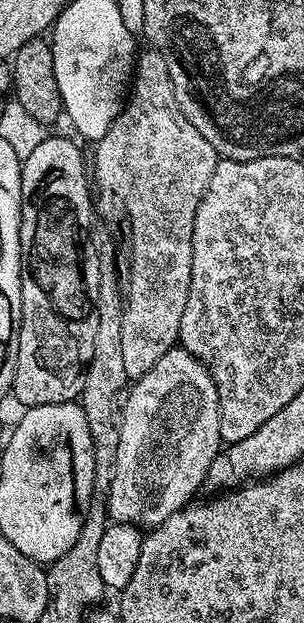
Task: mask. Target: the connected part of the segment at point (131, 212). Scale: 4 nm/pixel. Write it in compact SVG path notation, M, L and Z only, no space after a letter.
M146 48L138 53L135 59L135 69L131 79L131 93L127 101L121 108L120 114L113 119L111 128L107 128L107 136L103 136L95 143L97 150L91 154L91 174L95 179L95 186L101 189L101 194L105 198L114 198L121 205L121 210L125 213L125 222L129 225L129 287L123 290L124 306L122 308L122 344L123 344L123 365L126 368L127 376L130 380L136 380L147 376L151 368L155 368L155 363L162 356L167 356L169 350L174 349L179 342L179 320L183 320L183 308L187 308L187 296L191 292L191 232L195 224L195 212L205 195L207 184L211 180L211 172L215 172L219 156L203 136L199 136L199 128L183 116L179 104L175 100L175 88L171 84L171 76L167 72L167 60L155 49Z

